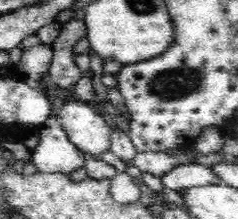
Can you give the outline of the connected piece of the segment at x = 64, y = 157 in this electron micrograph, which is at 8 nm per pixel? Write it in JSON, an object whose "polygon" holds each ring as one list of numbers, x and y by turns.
{"polygon":[[58,100,53,105,53,112,50,119,47,119,46,123,43,123,43,127,39,128,40,135,39,143,37,147,31,150,31,161,35,165,38,171,41,173,71,173,71,171,77,171,86,164,85,156,83,152,69,141,67,134,64,133,64,129,58,122,56,107]]}

